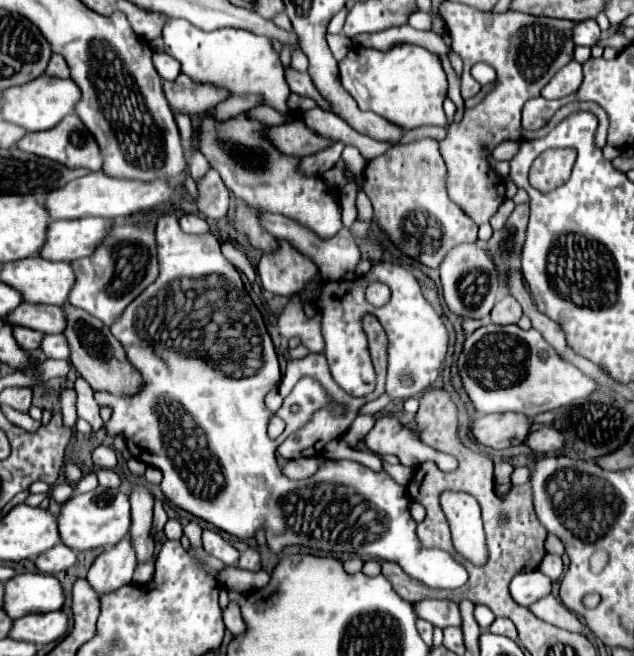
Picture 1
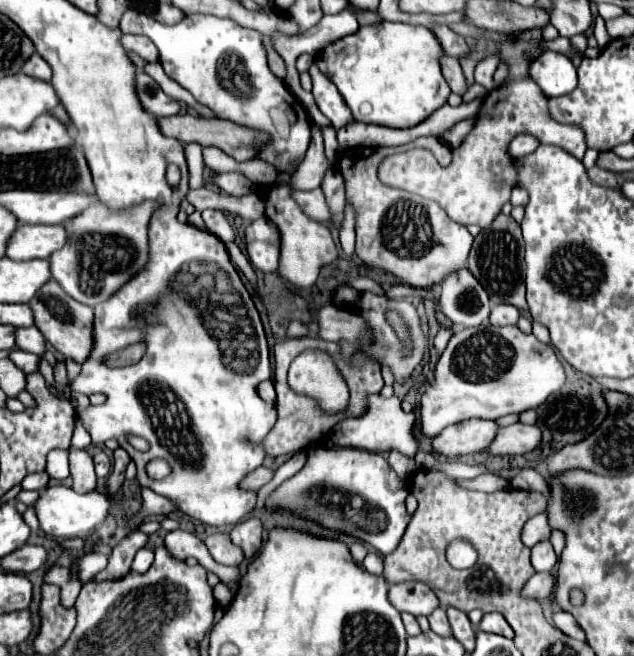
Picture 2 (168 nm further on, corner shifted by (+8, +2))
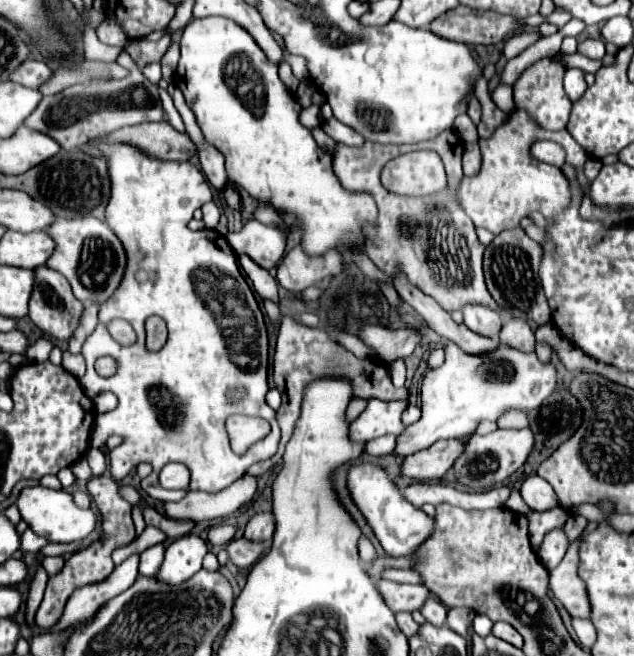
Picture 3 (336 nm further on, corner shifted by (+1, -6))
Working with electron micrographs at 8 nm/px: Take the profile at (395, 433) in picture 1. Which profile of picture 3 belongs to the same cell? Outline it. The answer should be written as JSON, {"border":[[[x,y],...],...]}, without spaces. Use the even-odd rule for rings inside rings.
{"border":[[[369,399],[365,411],[349,425],[349,439],[355,443],[369,443],[383,435],[401,435],[405,431],[405,423],[401,421],[401,413],[407,409],[407,401],[381,401],[381,399]]]}

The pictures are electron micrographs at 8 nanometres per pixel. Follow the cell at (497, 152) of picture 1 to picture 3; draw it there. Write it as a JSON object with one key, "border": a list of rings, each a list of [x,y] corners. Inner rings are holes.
{"border":[[[537,141],[531,147],[531,155],[543,163],[555,165],[555,167],[563,167],[565,165],[565,151],[563,147],[559,147],[557,143],[551,141]]]}

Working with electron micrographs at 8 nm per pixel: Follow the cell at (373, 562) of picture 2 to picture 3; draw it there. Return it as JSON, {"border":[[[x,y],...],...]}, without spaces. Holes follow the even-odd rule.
{"border":[[[393,567],[383,569],[381,579],[389,579],[389,581],[395,581],[395,583],[421,583],[421,579],[419,579],[419,575],[415,571],[393,569]]]}

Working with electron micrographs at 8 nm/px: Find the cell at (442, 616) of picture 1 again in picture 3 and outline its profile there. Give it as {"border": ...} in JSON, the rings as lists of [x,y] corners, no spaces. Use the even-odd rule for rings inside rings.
{"border":[[[385,579],[377,581],[379,593],[383,595],[387,605],[395,613],[399,613],[399,611],[407,611],[407,613],[419,611],[423,607],[423,601],[431,597],[427,587],[423,587],[423,585],[401,585],[401,587],[399,585],[401,583],[385,581]]]}

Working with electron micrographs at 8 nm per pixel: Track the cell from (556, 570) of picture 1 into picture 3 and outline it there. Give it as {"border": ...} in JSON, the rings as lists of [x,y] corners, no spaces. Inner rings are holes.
{"border":[[[553,529],[551,533],[545,535],[543,545],[541,545],[541,549],[539,549],[539,559],[541,559],[541,563],[543,563],[549,571],[555,569],[555,567],[561,563],[561,559],[563,559],[563,555],[565,555],[567,547],[569,547],[569,543],[567,543],[565,533],[563,533],[561,529]]]}

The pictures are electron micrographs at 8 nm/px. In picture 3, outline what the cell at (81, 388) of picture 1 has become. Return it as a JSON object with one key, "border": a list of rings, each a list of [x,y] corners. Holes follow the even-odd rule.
{"border":[[[65,351],[65,353],[63,353],[63,367],[65,367],[71,375],[75,375],[77,379],[81,379],[81,377],[85,375],[85,359],[83,359],[81,353],[71,355],[69,351]]]}

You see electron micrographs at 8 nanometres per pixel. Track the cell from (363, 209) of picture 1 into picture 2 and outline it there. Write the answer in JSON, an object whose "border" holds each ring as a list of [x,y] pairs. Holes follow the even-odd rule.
{"border":[[[312,189],[312,191],[292,191],[292,199],[300,205],[300,209],[314,221],[318,223],[328,223],[330,225],[330,211],[324,199],[322,189]]]}

